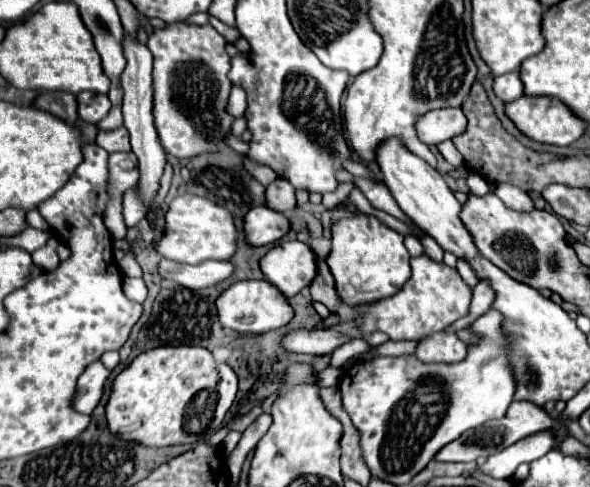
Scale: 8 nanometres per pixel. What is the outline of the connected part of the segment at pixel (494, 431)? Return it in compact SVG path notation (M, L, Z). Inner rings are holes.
M512 402L506 416L500 420L490 420L474 430L466 430L460 438L456 438L454 442L446 444L436 456L434 460L438 462L474 462L480 456L490 456L492 452L500 452L506 446L514 444L520 438L526 438L528 434L540 432L540 430L548 430L554 428L556 422L552 420L550 414L546 414L540 406L532 404L532 402Z

